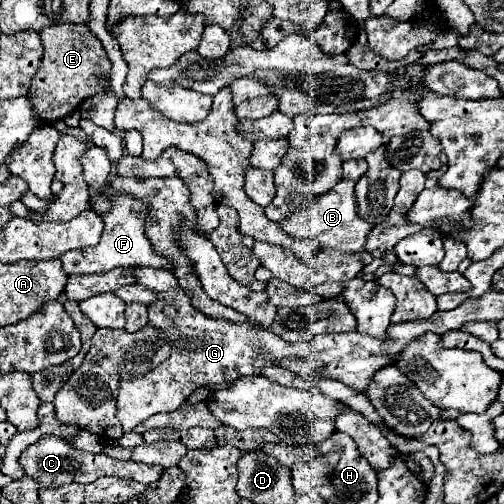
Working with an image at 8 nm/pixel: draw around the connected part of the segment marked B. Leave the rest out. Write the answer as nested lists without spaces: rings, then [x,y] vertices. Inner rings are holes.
[[[340,180],[328,194],[318,198],[312,206],[302,206],[302,198],[296,196],[292,200],[292,214],[280,222],[280,228],[290,234],[292,238],[316,238],[320,240],[322,248],[338,250],[338,252],[358,252],[362,254],[364,264],[372,262],[372,256],[364,250],[364,242],[372,226],[358,216],[358,204],[354,196],[352,180]]]

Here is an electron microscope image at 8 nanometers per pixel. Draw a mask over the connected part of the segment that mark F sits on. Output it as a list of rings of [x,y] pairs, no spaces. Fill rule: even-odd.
[[[116,196],[116,200],[112,200],[112,212],[102,216],[104,220],[104,232],[102,238],[98,242],[98,246],[94,248],[80,248],[80,250],[70,250],[66,252],[60,260],[64,266],[64,272],[70,274],[94,274],[94,272],[108,272],[112,268],[136,268],[136,266],[150,266],[150,268],[164,268],[164,270],[172,270],[168,268],[168,264],[164,264],[164,260],[160,260],[160,256],[156,256],[156,252],[152,252],[152,244],[148,244],[148,238],[144,236],[144,220],[140,220],[140,204],[136,204],[136,200],[128,200],[128,196]]]

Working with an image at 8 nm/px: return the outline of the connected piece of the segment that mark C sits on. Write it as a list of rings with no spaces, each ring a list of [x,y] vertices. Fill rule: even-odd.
[[[42,436],[36,444],[28,446],[26,452],[20,456],[20,466],[24,468],[24,474],[30,476],[34,482],[38,482],[38,490],[42,488],[58,488],[70,482],[78,482],[78,484],[90,484],[100,476],[118,476],[118,478],[130,478],[142,484],[152,484],[156,480],[160,480],[164,468],[162,466],[150,466],[150,464],[138,464],[138,462],[122,462],[122,460],[114,460],[108,458],[106,454],[90,454],[84,450],[74,448],[72,444],[68,444],[66,440],[54,438],[54,436]]]

